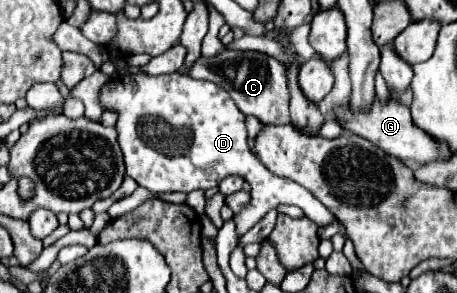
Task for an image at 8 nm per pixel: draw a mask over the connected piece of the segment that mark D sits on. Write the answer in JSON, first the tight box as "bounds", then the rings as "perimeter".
{"bounds":[98,72,334,240],"perimeter":[[[172,72],[162,76],[148,74],[132,74],[132,76],[116,76],[100,88],[98,102],[102,110],[112,110],[118,114],[116,132],[118,144],[124,154],[124,164],[128,158],[128,176],[134,178],[142,188],[158,194],[158,192],[192,192],[192,190],[208,190],[220,184],[226,176],[240,176],[250,184],[250,202],[240,213],[234,215],[238,240],[272,208],[280,204],[298,206],[304,216],[314,220],[318,226],[326,226],[334,220],[334,216],[320,204],[306,188],[300,184],[280,178],[258,160],[258,156],[248,148],[248,132],[246,132],[246,116],[236,108],[228,92],[208,84],[206,80],[192,80],[186,74]]]}

